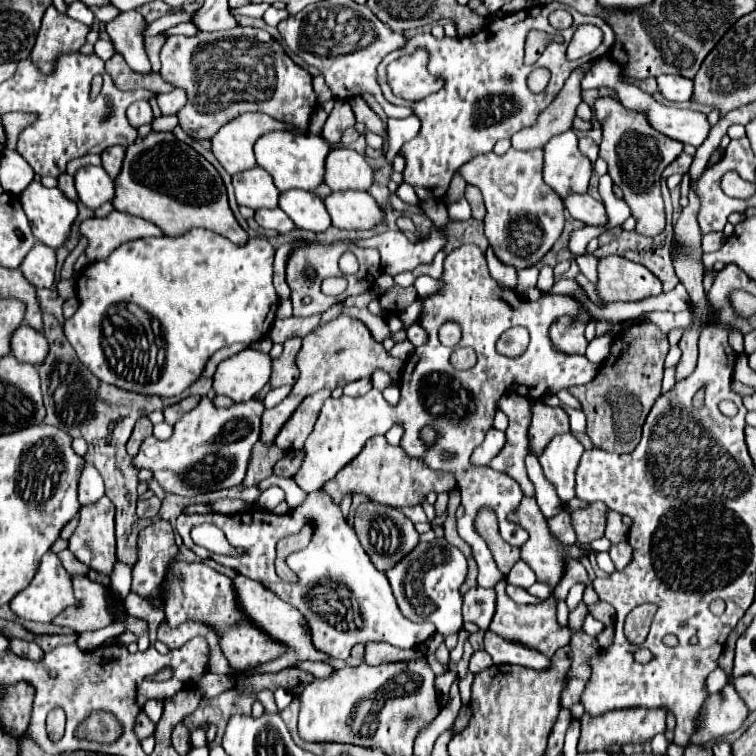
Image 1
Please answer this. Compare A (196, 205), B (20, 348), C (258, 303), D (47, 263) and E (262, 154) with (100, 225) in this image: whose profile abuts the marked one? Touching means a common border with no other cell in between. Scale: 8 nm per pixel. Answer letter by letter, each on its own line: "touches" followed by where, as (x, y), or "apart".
A: touches (142, 218)
B: apart
C: touches (122, 243)
D: apart
E: apart

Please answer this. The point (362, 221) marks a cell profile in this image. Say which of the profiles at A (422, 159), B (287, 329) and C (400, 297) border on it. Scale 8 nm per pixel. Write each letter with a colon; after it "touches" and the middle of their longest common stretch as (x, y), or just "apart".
A: apart
B: apart
C: apart

